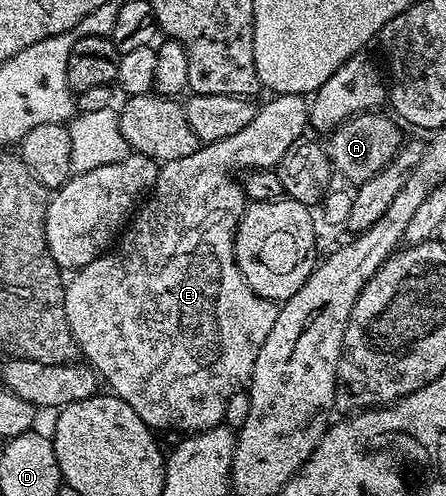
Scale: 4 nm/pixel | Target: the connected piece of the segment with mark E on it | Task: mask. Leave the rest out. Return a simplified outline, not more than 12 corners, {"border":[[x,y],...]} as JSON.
{"border":[[275,94],[161,163],[65,283],[81,357],[151,428],[219,425],[279,303],[234,259]]}

